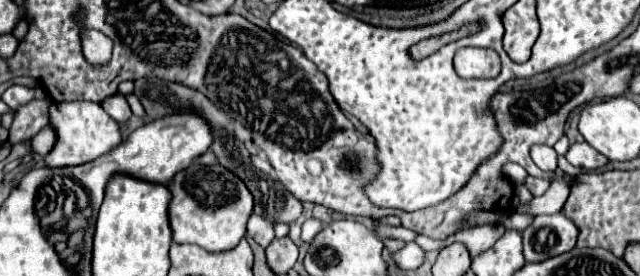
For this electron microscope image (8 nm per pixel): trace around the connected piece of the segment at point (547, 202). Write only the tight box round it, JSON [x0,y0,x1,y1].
[516,167,570,214]

